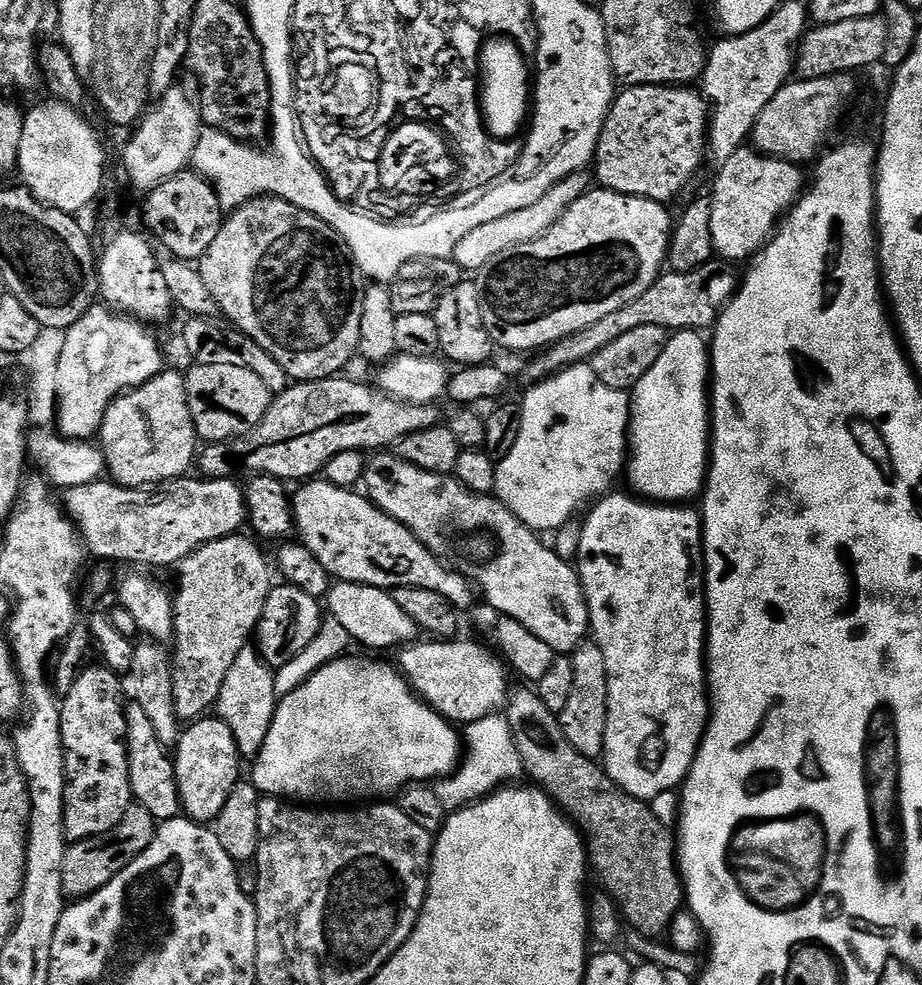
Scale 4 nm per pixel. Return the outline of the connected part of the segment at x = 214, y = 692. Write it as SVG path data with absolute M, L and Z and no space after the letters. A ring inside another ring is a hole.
M237 534L235 536L227 536L226 538L218 538L209 544L203 544L197 552L186 557L185 560L180 561L178 571L180 571L180 585L177 586L176 592L174 588L174 607L176 609L176 631L174 633L175 639L180 639L180 649L171 653L170 659L172 662L172 682L174 686L174 706L176 713L180 715L181 721L191 722L193 720L201 719L205 715L204 712L213 707L218 698L218 694L222 690L222 682L226 682L226 674L230 671L230 666L234 666L234 658L238 658L238 654L243 648L249 647L250 641L253 639L258 622L262 618L262 610L266 606L266 598L270 594L270 590L274 586L274 579L272 580L272 572L274 576L274 568L268 560L264 557L264 552L255 544L257 541L251 535Z

